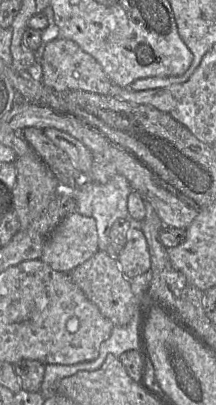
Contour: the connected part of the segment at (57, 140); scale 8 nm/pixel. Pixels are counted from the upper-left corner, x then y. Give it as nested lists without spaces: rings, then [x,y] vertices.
[[[46,128],[44,134],[70,158],[73,165],[83,174],[88,175],[92,163],[92,152],[78,139],[56,128]]]

